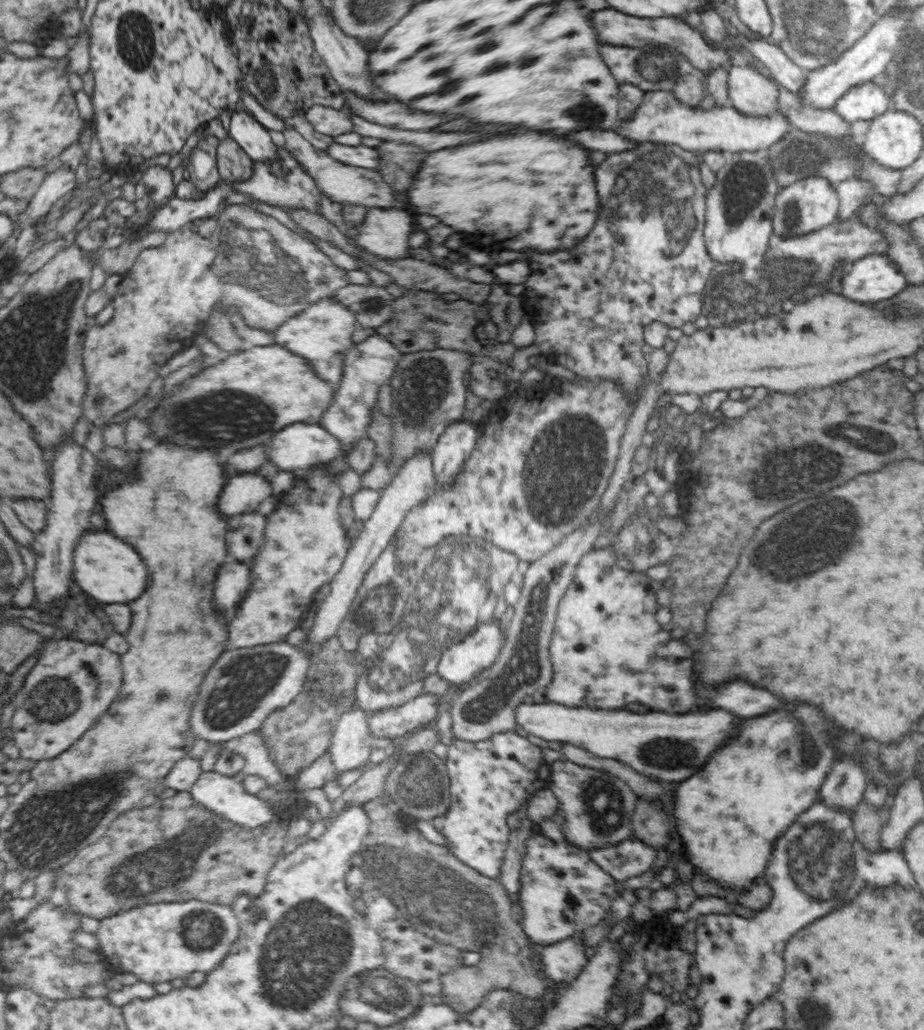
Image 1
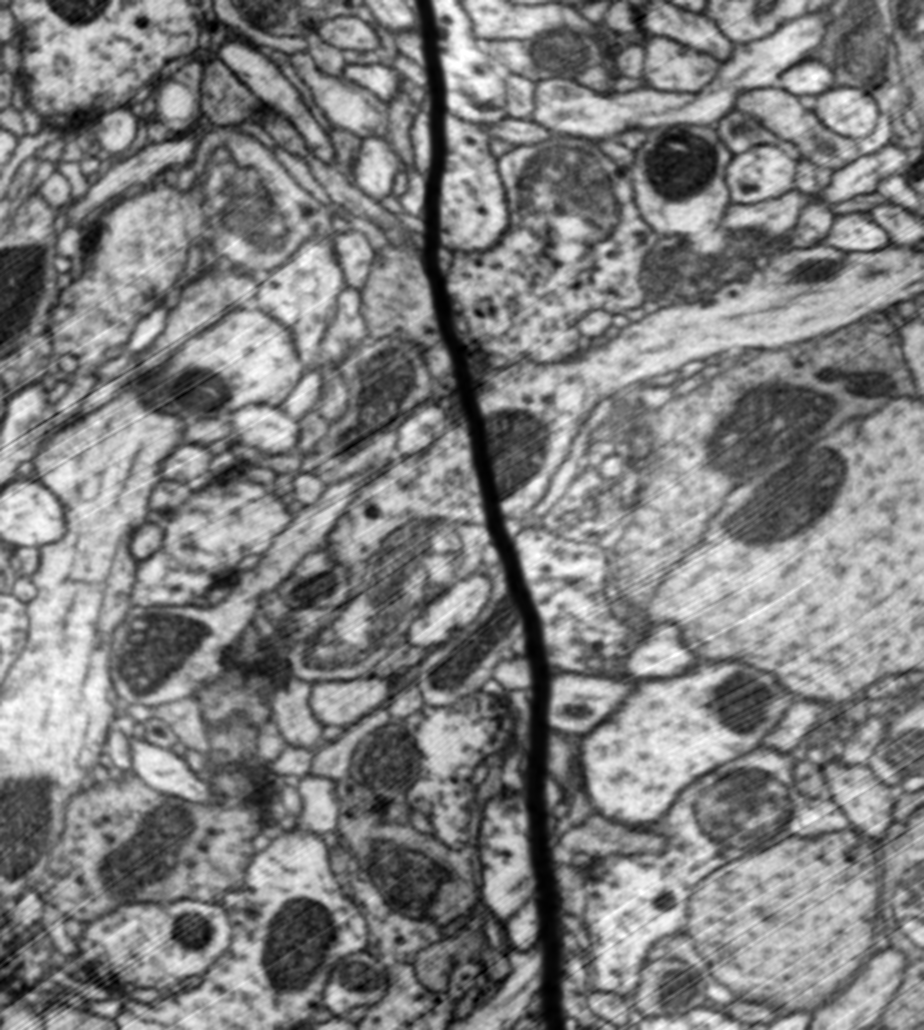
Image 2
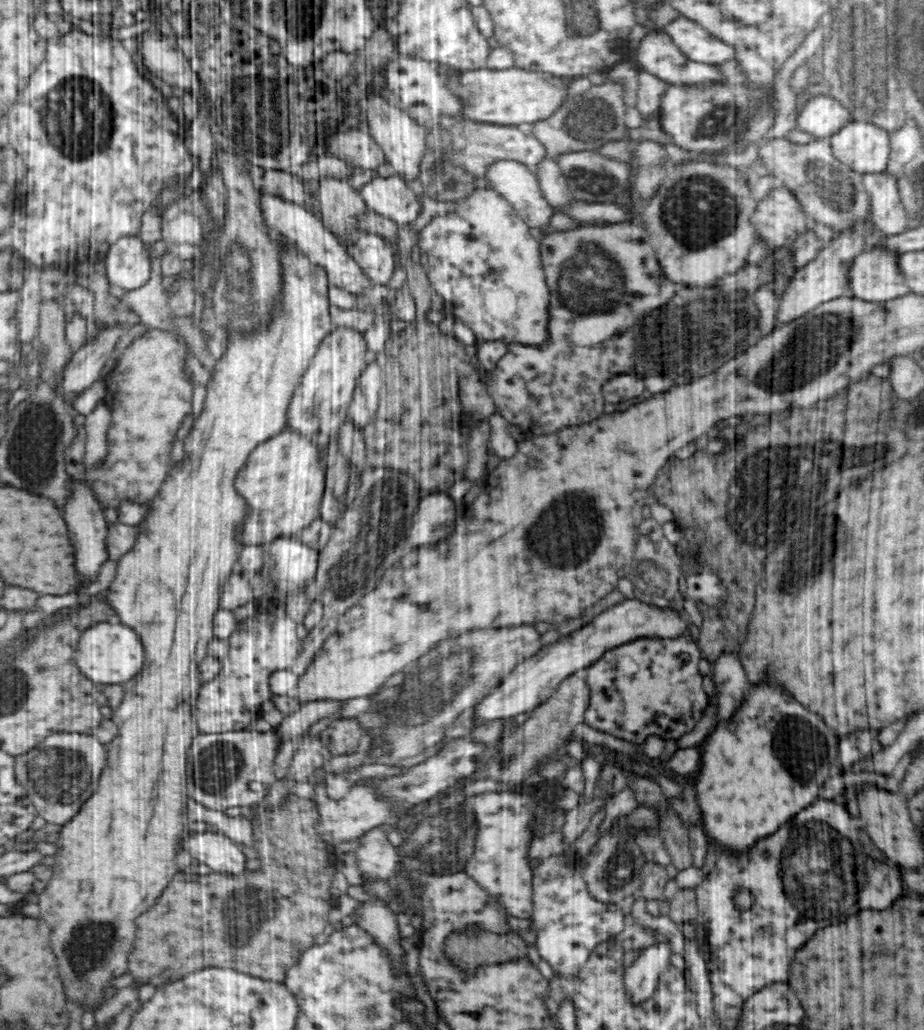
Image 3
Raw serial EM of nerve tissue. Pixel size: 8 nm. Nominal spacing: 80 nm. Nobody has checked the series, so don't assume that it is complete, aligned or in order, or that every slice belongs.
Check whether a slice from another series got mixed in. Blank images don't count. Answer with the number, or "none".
none

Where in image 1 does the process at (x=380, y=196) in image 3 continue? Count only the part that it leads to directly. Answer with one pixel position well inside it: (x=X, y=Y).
(x=361, y=157)

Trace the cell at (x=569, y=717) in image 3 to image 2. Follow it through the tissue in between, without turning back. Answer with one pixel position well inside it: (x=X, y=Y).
(x=445, y=677)

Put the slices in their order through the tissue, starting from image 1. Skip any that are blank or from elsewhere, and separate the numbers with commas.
1, 2, 3

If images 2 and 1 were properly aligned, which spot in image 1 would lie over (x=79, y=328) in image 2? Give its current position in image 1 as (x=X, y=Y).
(x=103, y=367)

